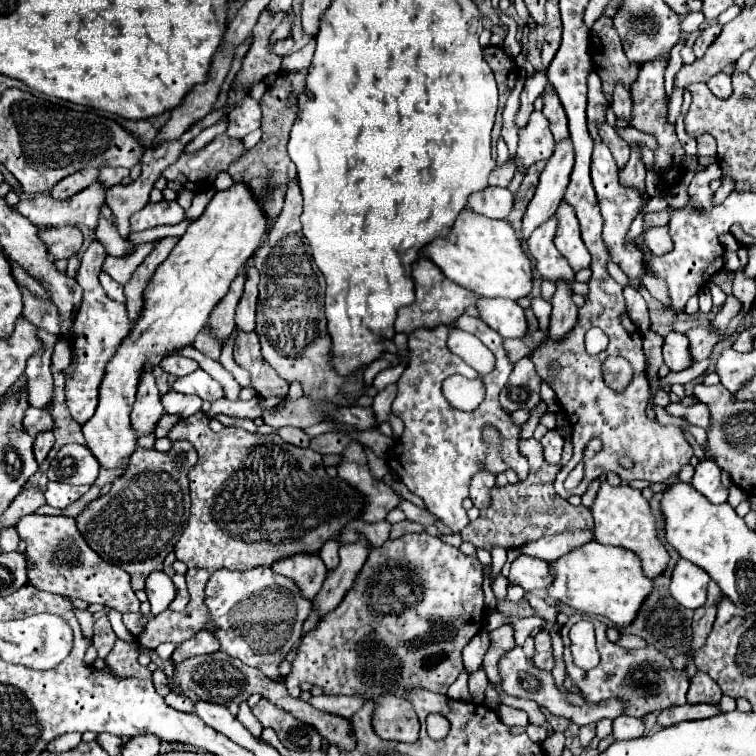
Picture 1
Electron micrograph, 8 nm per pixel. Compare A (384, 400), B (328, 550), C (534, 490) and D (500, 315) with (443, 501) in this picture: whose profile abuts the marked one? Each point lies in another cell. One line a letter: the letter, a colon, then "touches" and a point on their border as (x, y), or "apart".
A: touches (394, 397)
B: apart
C: touches (526, 460)
D: touches (490, 327)

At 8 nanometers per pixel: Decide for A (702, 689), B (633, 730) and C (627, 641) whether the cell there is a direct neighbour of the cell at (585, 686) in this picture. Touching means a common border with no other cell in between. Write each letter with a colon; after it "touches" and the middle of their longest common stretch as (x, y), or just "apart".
A: touches (687, 690)
B: touches (633, 716)
C: touches (629, 649)

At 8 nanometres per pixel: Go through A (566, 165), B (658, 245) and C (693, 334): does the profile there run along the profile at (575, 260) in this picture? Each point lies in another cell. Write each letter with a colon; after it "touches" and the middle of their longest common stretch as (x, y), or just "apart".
A: touches (557, 205)
B: apart
C: apart

